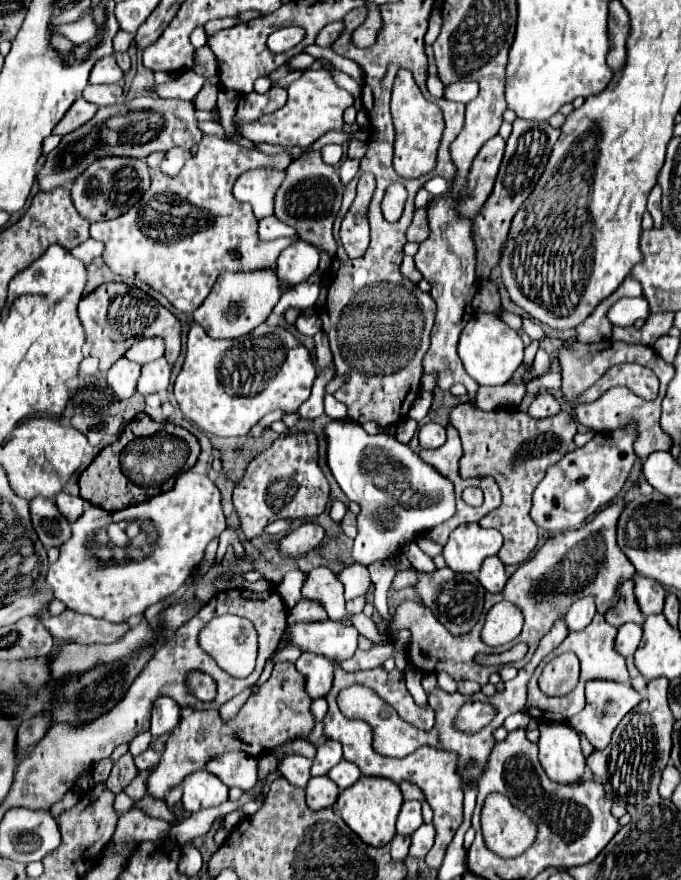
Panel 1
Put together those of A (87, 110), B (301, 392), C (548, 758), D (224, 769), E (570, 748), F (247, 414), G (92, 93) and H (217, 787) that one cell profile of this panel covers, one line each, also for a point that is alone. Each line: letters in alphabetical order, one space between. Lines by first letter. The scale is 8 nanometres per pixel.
A
B F
C E
D
G
H

